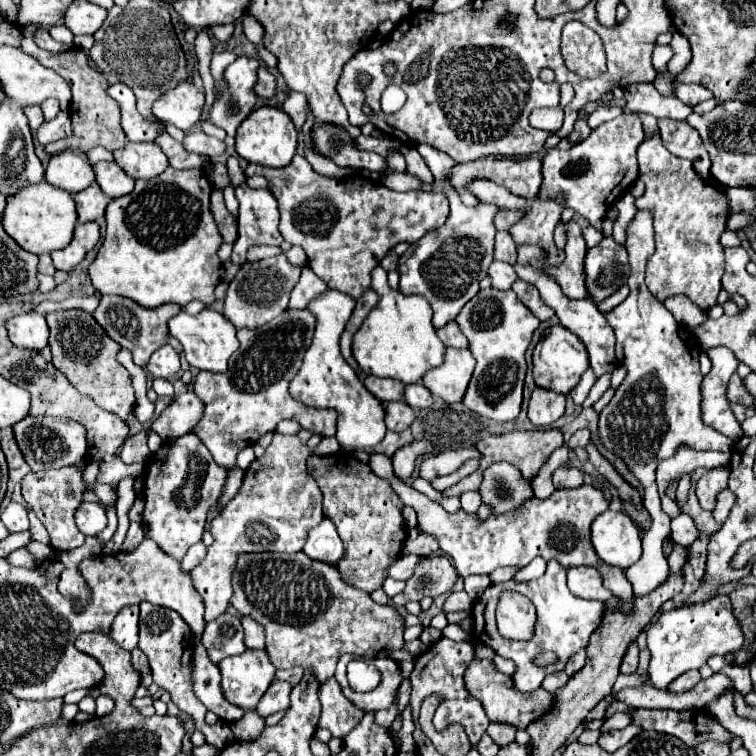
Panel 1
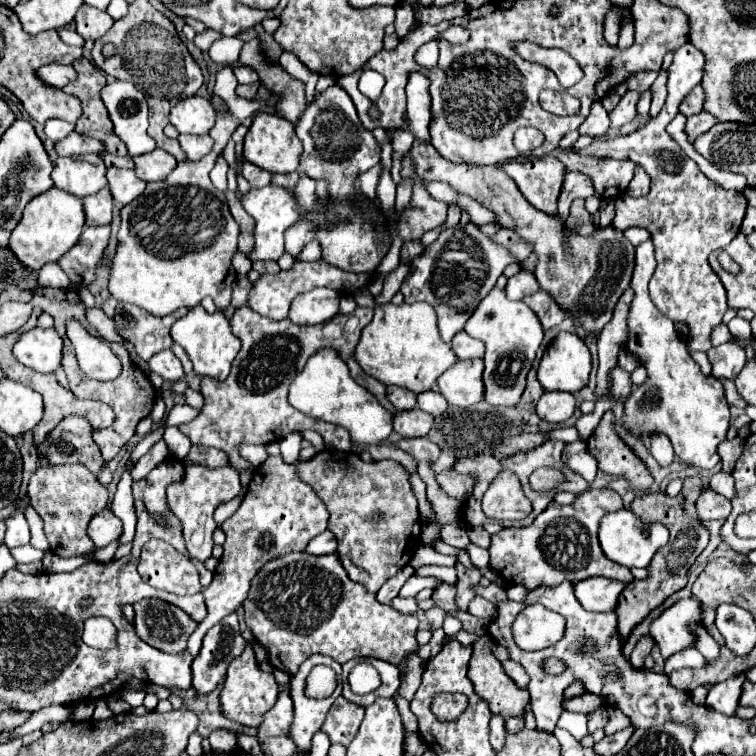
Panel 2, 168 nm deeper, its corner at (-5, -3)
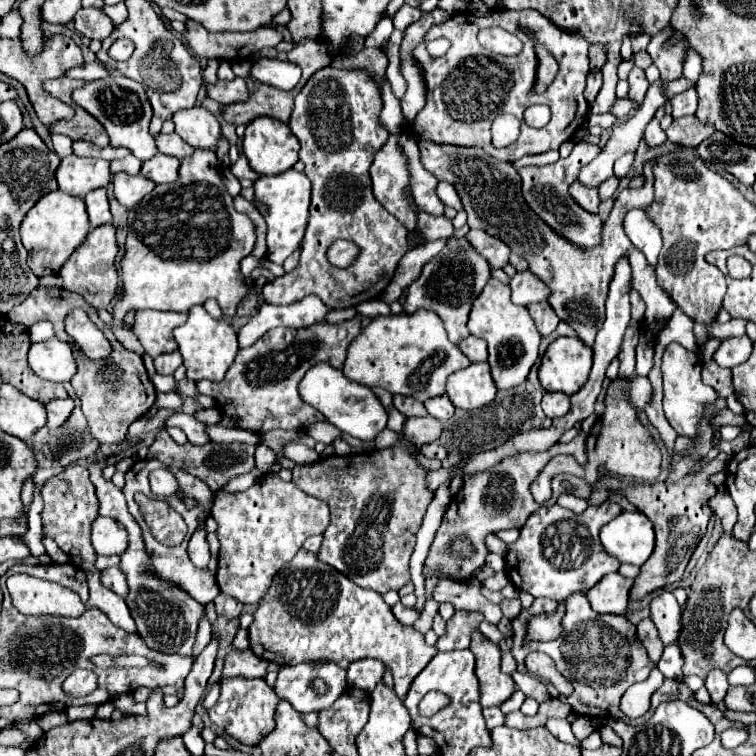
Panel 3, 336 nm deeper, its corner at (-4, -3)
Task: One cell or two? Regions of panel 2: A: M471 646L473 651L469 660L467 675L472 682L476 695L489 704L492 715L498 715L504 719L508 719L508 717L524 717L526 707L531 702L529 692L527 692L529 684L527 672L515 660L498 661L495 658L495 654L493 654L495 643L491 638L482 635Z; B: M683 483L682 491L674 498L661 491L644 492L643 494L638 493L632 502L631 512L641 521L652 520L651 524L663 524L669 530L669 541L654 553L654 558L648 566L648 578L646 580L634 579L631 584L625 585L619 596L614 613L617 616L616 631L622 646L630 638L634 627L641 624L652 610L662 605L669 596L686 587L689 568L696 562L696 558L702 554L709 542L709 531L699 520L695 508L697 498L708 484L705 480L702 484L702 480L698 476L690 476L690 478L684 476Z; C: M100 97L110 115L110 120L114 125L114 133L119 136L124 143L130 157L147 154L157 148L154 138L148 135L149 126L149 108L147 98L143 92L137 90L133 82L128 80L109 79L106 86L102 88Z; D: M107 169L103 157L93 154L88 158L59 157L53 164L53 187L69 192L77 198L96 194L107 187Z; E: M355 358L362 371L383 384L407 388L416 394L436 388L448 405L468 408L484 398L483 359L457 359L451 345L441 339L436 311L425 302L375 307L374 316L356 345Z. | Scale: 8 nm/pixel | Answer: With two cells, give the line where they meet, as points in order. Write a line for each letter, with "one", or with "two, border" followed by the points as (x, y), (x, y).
A: two, border (501, 661), (500, 663), (505, 673), (517, 685), (526, 689)
B: one
C: one
D: one
E: two, border (457, 359), (437, 378), (436, 387)

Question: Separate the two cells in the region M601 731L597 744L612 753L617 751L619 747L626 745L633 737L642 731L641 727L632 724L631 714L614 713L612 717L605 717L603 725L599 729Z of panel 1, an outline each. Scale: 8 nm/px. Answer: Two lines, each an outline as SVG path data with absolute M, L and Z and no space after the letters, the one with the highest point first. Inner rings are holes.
M614 713L612 717L605 717L605 721L603 721L603 725L601 725L599 731L603 734L612 730L624 729L629 724L632 724L631 714Z
M629 724L624 729L612 730L603 733L600 735L599 740L597 740L597 744L601 746L602 749L605 749L605 751L612 753L617 751L619 747L626 745L627 742L631 741L633 737L636 737L640 731L642 731L641 727Z

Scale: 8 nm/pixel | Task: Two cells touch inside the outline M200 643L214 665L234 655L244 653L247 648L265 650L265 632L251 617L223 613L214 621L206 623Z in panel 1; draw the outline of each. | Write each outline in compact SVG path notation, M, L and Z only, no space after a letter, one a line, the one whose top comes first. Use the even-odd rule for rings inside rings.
M226 612L214 621L206 623L200 643L205 647L210 661L217 666L226 657L244 653L247 647L240 615Z
M240 616L244 630L244 643L248 649L265 650L265 632L251 617Z

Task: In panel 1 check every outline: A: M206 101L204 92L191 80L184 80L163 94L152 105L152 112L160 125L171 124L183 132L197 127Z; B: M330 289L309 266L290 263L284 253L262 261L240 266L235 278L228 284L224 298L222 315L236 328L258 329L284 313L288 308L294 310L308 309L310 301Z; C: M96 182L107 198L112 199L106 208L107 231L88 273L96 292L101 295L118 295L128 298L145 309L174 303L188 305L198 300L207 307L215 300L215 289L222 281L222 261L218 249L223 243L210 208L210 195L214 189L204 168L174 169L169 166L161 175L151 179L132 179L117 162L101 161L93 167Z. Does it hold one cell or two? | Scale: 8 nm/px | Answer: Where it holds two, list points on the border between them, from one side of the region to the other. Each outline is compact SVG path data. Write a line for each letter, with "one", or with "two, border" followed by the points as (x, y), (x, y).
A: one
B: two, border (303, 267), (300, 276), (290, 290), (288, 307)
C: two, border (136, 179), (131, 192), (112, 199)

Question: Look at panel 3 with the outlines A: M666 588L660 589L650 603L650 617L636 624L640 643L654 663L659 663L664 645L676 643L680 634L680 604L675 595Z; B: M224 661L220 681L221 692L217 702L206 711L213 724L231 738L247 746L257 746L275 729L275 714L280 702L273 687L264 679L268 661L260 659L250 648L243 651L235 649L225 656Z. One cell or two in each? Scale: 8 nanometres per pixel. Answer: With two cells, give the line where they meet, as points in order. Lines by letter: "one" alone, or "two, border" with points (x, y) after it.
A: two, border (650, 616), (657, 630), (664, 644)
B: two, border (263, 677), (243, 677), (239, 675), (222, 679)

